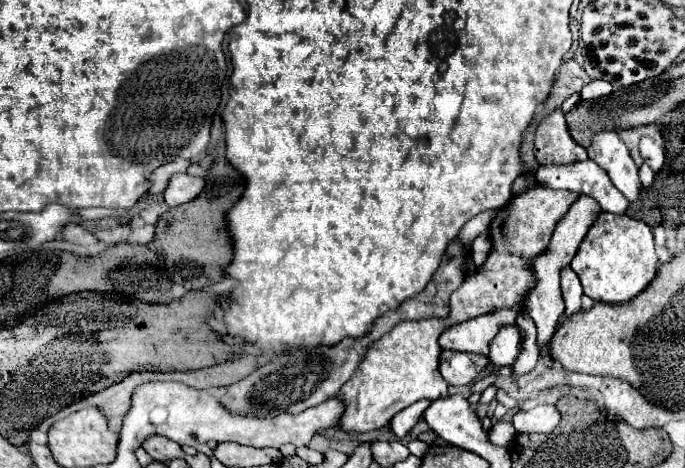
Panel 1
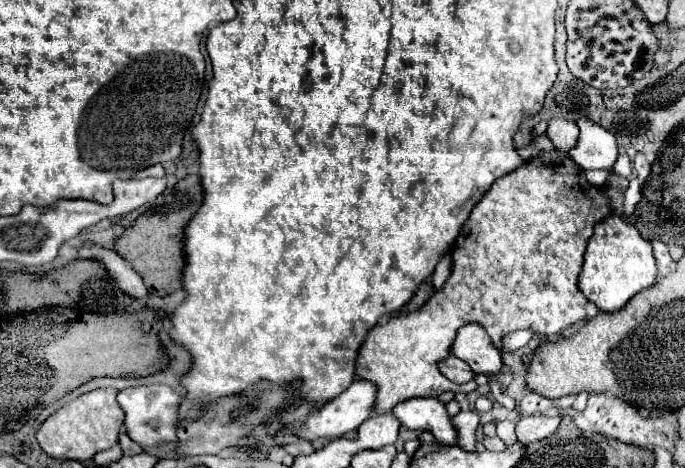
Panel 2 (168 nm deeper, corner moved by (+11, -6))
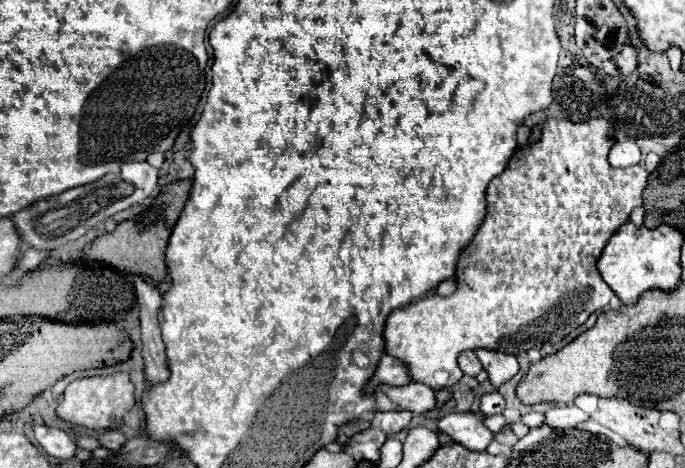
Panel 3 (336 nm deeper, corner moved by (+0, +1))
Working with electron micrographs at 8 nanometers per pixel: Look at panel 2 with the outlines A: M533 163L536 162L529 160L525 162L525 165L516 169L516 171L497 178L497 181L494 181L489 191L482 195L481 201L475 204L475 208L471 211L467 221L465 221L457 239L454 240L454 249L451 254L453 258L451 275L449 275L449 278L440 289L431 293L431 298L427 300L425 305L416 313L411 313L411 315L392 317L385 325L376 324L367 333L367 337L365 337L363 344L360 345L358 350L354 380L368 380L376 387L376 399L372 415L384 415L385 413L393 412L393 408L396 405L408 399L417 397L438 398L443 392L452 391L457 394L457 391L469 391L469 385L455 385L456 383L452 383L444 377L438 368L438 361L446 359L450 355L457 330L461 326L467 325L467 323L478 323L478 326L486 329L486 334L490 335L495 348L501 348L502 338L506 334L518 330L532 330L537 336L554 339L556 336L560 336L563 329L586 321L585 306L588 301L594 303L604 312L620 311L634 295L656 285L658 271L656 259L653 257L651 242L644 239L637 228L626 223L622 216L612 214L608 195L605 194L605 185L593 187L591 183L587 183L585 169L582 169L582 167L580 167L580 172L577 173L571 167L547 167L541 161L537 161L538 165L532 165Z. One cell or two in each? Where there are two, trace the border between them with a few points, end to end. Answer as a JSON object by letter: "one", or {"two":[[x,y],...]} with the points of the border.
{"A":{"two":[[611,214],[593,227],[582,254],[577,287],[588,300]]}}

